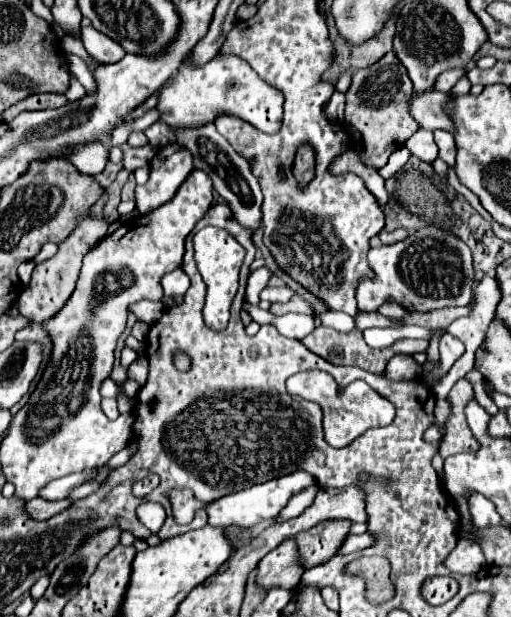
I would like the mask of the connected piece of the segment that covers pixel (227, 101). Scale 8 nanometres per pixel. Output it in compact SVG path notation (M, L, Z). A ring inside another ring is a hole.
M216 55L202 67L194 67L186 57L186 61L180 65L178 73L170 77L170 81L172 83L162 89L156 105L162 115L160 121L144 131L148 143L154 149L176 141L174 127L200 127L212 123L218 113L236 115L264 133L274 133L280 129L284 103L282 91L276 91L276 87L260 79L258 73L236 55Z

